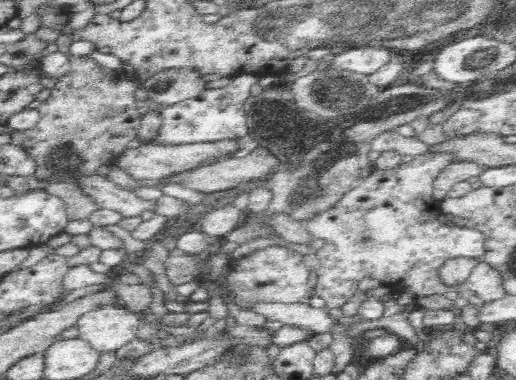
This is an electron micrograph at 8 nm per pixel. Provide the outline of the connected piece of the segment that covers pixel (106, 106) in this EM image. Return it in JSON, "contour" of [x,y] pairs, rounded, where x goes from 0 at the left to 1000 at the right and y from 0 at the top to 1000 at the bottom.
{"contour":[[[116,92],[99,116],[97,129],[132,150],[136,184],[110,211],[95,255],[76,276],[74,324],[43,350],[47,395],[72,426],[70,461],[91,474],[120,476],[93,508],[124,532],[134,582],[169,576],[190,550],[172,518],[138,495],[132,471],[143,466],[141,455],[180,458],[194,437],[207,434],[209,424],[231,418],[246,392],[246,379],[264,366],[275,313],[264,266],[271,216],[240,203],[238,184],[200,176],[172,145],[141,147],[134,137],[140,111],[138,97]]]}

